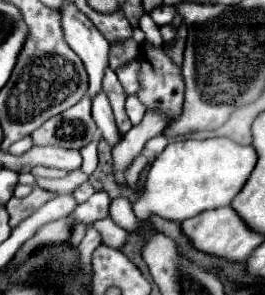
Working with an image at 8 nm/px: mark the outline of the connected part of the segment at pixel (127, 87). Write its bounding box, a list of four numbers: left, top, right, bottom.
[117,60,141,96]

